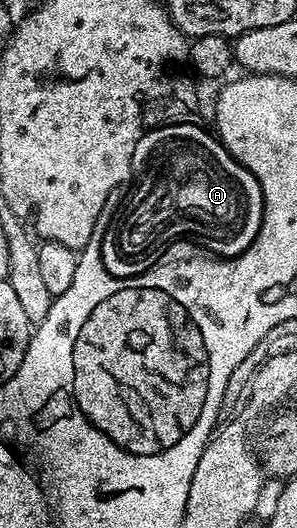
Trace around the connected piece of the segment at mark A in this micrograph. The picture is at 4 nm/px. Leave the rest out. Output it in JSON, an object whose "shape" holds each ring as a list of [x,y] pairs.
{"shape":[[[198,122],[164,124],[161,128],[152,128],[143,132],[141,138],[136,142],[136,150],[132,154],[132,168],[136,173],[136,180],[138,176],[138,185],[131,190],[130,197],[126,200],[126,205],[111,218],[110,225],[106,228],[106,233],[102,237],[100,236],[102,261],[108,270],[108,274],[113,276],[140,276],[142,272],[146,272],[149,268],[159,263],[160,255],[158,256],[158,251],[161,250],[162,244],[168,243],[169,240],[195,240],[198,243],[195,245],[201,246],[205,251],[216,256],[229,258],[239,256],[256,238],[256,234],[260,230],[260,222],[262,221],[262,188],[258,184],[258,179],[242,164],[239,164],[237,160],[233,160],[230,157],[229,150],[222,145],[222,141],[218,139],[217,135],[210,133],[209,136],[198,125]]]}

